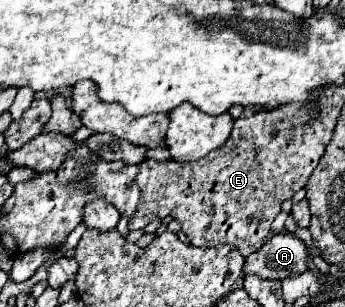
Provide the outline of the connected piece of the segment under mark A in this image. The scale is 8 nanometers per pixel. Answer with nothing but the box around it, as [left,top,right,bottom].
[243,231,309,281]

